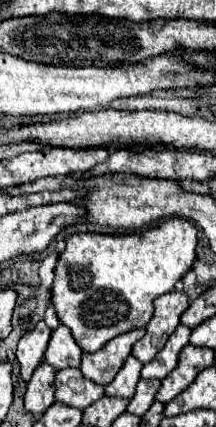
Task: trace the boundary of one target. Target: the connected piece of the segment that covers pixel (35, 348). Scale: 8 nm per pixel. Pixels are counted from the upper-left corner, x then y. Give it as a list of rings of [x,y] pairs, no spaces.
[[[39,321],[33,331],[25,333],[19,339],[17,345],[17,361],[21,365],[21,377],[23,381],[29,381],[37,365],[43,361],[43,353],[47,349],[51,329],[45,325],[45,321]]]

